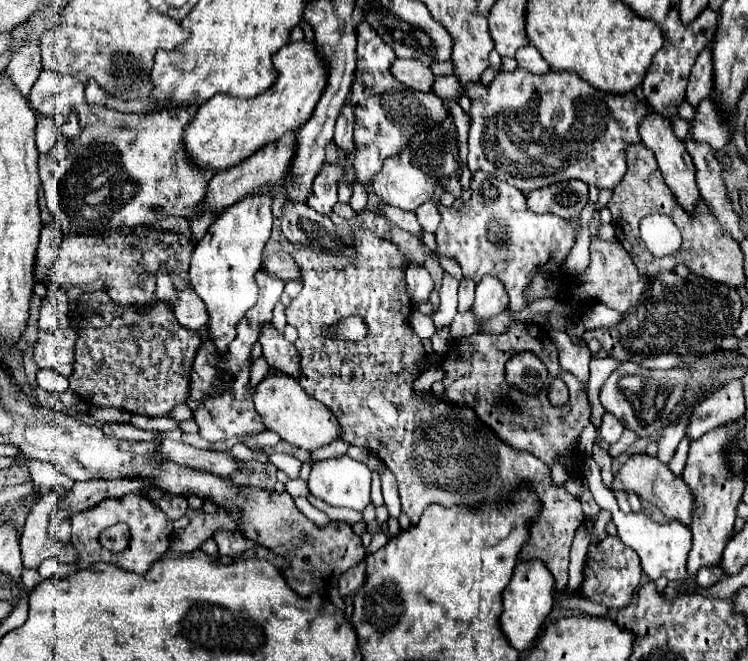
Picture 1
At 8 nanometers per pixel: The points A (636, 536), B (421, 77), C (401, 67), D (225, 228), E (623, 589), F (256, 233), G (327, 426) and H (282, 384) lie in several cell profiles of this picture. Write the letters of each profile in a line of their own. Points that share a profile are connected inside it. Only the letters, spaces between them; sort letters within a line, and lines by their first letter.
A
B C
D F
E
G H

